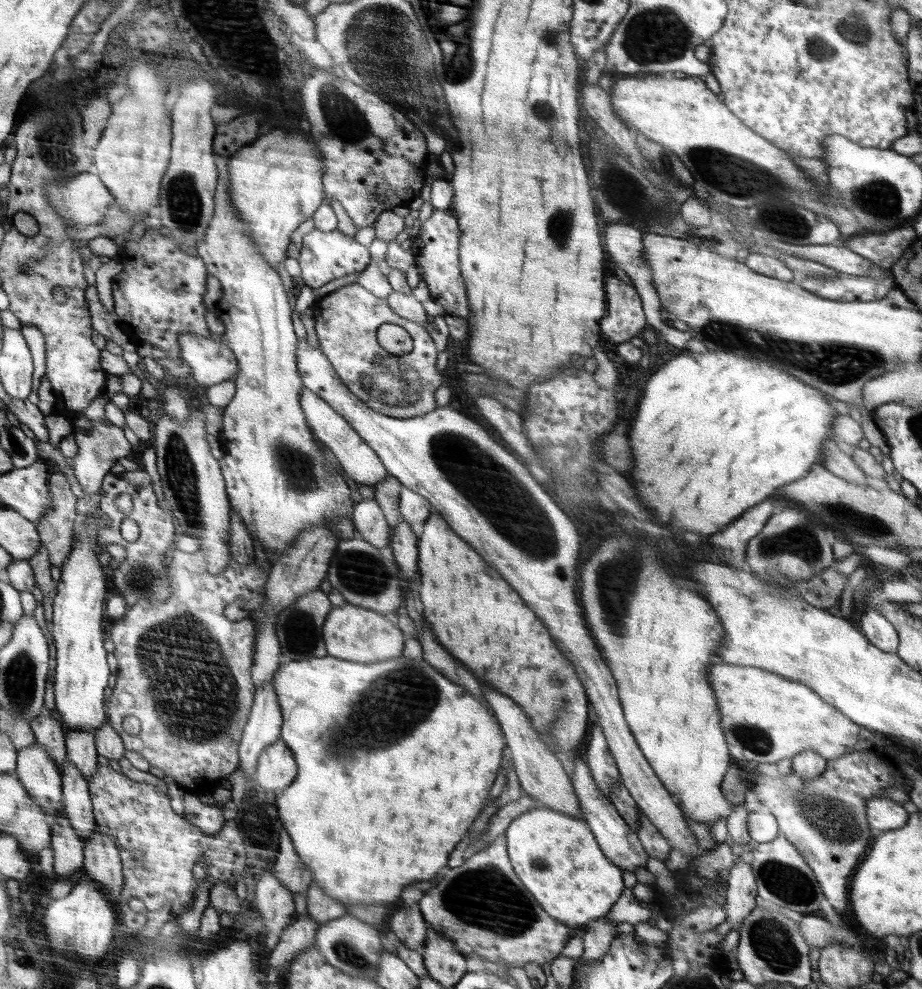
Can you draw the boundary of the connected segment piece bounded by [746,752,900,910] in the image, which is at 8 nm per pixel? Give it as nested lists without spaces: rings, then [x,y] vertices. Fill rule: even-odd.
[[[850,752],[840,756],[840,758],[827,760],[826,770],[814,780],[796,778],[794,770],[784,774],[784,776],[772,778],[770,774],[765,772],[764,768],[760,768],[746,776],[746,781],[747,789],[758,797],[757,804],[765,810],[770,810],[777,820],[779,832],[783,832],[786,839],[800,851],[804,861],[816,875],[823,896],[828,899],[832,907],[846,910],[850,904],[846,886],[850,886],[852,878],[855,878],[854,868],[858,866],[858,860],[870,842],[868,838],[872,838],[866,814],[866,804],[872,797],[884,796],[886,788],[900,785],[900,780],[894,778],[894,767],[888,766],[886,762],[876,758],[872,752]],[[796,784],[800,784],[800,788],[802,788],[802,792],[800,792],[802,806],[796,806]]]

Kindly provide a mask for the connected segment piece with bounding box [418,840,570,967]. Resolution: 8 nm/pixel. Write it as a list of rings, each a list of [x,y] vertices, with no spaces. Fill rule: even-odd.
[[[506,840],[492,842],[488,848],[464,859],[462,866],[448,870],[446,876],[436,884],[435,888],[425,892],[418,906],[428,928],[452,940],[456,950],[466,957],[480,958],[483,956],[484,960],[492,962],[502,959],[502,962],[509,966],[523,967],[528,962],[542,966],[560,956],[569,941],[570,928],[558,922],[556,918],[548,916],[540,908],[540,904],[534,900],[534,896],[524,888],[524,884],[513,870]]]

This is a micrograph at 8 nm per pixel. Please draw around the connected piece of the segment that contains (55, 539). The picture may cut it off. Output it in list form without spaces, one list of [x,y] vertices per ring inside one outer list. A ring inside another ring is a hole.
[[[64,472],[50,477],[50,498],[54,507],[46,511],[46,517],[38,525],[53,565],[62,569],[74,549],[78,520],[78,496],[72,492],[72,484]]]

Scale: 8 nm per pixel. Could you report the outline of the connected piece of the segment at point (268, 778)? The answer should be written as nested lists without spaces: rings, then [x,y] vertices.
[[[282,738],[266,746],[258,761],[254,782],[265,790],[285,789],[293,784],[297,776],[297,759],[293,750]]]

